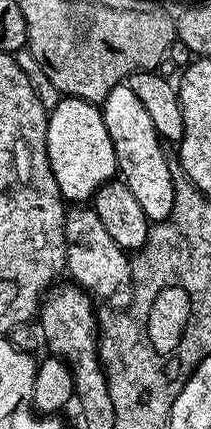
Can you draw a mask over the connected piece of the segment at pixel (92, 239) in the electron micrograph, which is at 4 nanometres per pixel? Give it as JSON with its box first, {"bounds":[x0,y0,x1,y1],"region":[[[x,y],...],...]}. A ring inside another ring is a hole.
{"bounds":[65,206,131,298],"region":[[[76,206],[67,211],[65,222],[67,273],[77,285],[93,297],[110,298],[122,288],[131,285],[131,259],[122,250],[107,228],[88,206]]]}

